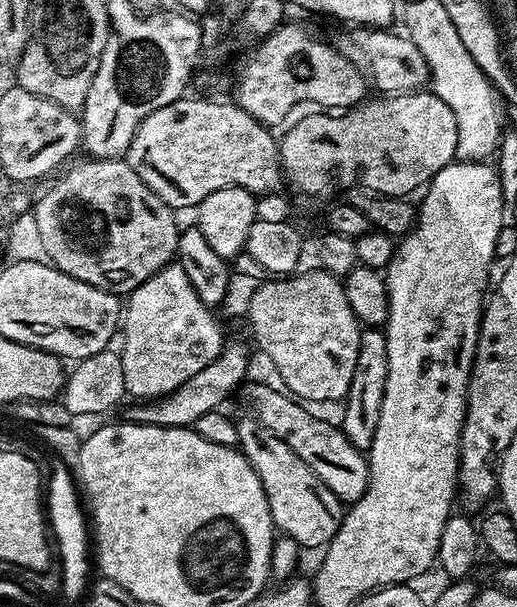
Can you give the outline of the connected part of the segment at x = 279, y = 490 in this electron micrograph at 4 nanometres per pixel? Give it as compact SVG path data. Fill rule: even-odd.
M252 417L249 418L240 419L237 422L237 446L241 453L249 459L249 463L255 468L255 472L263 484L263 492L267 496L267 504L271 508L274 527L282 535L295 540L306 551L307 549L320 551L328 546L329 541L335 536L335 532L339 532L341 521L346 516L343 503L339 500L339 496L335 496L335 492L331 492L331 488L327 488L327 484L323 484L323 480L319 480L319 476L315 476L315 472L311 472L311 468L307 468L307 464L303 464L303 460L299 460L299 456L295 456L295 452L291 452L291 448L287 448L287 444L283 444L283 440L279 440L279 436L275 436L267 428L263 428L261 422Z

